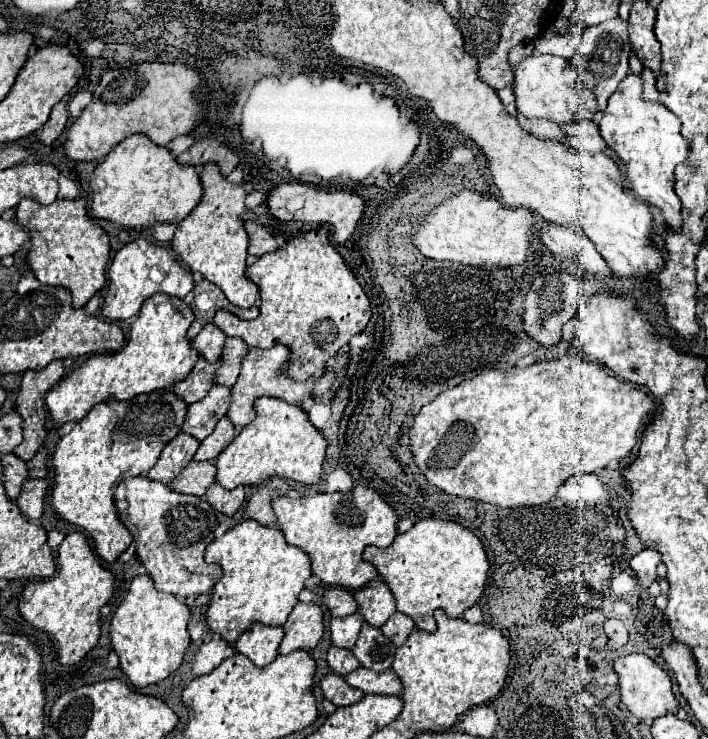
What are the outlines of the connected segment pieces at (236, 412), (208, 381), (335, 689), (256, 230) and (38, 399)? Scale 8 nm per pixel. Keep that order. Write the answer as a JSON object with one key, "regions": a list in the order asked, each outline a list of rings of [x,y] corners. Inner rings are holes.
{"regions":[[[[273,346],[273,348],[267,348],[267,350],[251,348],[247,352],[247,358],[243,358],[243,368],[239,372],[239,378],[237,378],[235,386],[231,386],[231,406],[227,410],[227,418],[233,422],[235,428],[243,428],[243,426],[247,426],[255,418],[253,402],[257,398],[261,398],[261,396],[271,396],[271,398],[285,400],[289,404],[299,404],[305,392],[311,392],[315,396],[321,396],[321,394],[325,394],[331,388],[331,384],[335,380],[335,374],[333,372],[327,372],[327,374],[323,374],[321,378],[317,378],[313,382],[293,382],[287,376],[283,376],[281,374],[281,366],[289,358],[287,352],[289,350],[285,346]]],[[[199,358],[195,362],[193,370],[189,372],[189,376],[183,382],[175,384],[175,388],[173,388],[175,394],[181,394],[183,402],[189,402],[189,404],[199,402],[207,394],[207,390],[213,386],[213,372],[217,368],[219,368],[219,362],[209,364],[209,362],[205,362],[205,358]]],[[[329,672],[327,676],[321,678],[319,682],[321,686],[321,692],[323,692],[323,698],[333,702],[335,706],[351,706],[355,702],[359,702],[363,698],[363,692],[361,690],[355,690],[351,688],[343,676],[337,676],[333,672]]],[[[245,220],[245,228],[247,228],[247,236],[249,236],[249,250],[247,250],[249,254],[263,256],[267,252],[277,250],[275,238],[265,226],[261,226],[261,224],[253,222],[253,220]]],[[[61,360],[51,362],[43,370],[27,370],[23,372],[19,396],[15,402],[15,412],[23,418],[23,442],[13,450],[15,456],[19,456],[23,462],[31,460],[37,448],[45,440],[45,394],[63,378],[65,366]]]]}

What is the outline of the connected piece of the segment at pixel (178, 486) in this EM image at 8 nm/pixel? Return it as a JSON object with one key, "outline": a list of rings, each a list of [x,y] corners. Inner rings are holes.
{"outline":[[[191,462],[177,474],[169,486],[179,494],[193,494],[203,496],[207,488],[215,482],[215,464],[213,462]]]}

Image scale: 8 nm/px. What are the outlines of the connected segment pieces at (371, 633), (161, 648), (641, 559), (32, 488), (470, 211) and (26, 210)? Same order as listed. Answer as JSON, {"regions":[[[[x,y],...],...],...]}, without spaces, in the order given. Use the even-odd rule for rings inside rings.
{"regions":[[[[369,624],[361,626],[361,636],[351,652],[365,668],[371,668],[375,672],[391,668],[391,662],[395,660],[395,646],[387,638],[383,638],[379,628],[373,628]]],[[[145,576],[133,578],[125,600],[119,604],[111,616],[111,648],[119,654],[119,666],[129,676],[135,688],[157,684],[165,680],[183,660],[183,654],[189,646],[187,632],[189,608],[179,602],[173,594],[155,590],[153,580]]],[[[649,548],[641,550],[637,556],[631,558],[629,566],[635,572],[635,576],[637,576],[637,580],[639,580],[639,584],[643,588],[647,588],[651,582],[657,580],[657,572],[655,570],[657,570],[659,562],[661,562],[661,556],[655,550],[649,550]]],[[[27,480],[21,488],[19,498],[15,500],[15,504],[19,506],[19,510],[23,512],[23,516],[27,520],[39,520],[43,514],[43,506],[47,500],[47,490],[49,490],[49,482],[47,480]]],[[[461,190],[439,202],[413,234],[417,250],[431,260],[451,260],[471,266],[515,266],[529,256],[529,242],[537,218],[527,208],[505,208],[495,198],[475,190]]],[[[23,198],[15,208],[17,222],[29,230],[31,250],[27,264],[41,284],[61,286],[71,292],[75,308],[87,304],[87,300],[105,286],[105,270],[109,262],[109,236],[93,224],[87,214],[85,200],[55,200],[49,206],[41,206],[31,198]]]]}

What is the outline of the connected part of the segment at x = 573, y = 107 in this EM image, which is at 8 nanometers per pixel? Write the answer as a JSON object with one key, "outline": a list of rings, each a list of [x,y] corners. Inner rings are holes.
{"outline":[[[531,54],[525,60],[513,68],[513,92],[515,92],[515,104],[517,112],[527,118],[547,118],[557,124],[571,122],[577,118],[591,120],[599,116],[595,110],[595,94],[589,90],[577,88],[577,76],[579,72],[573,68],[571,62],[567,62],[561,56],[545,56],[545,54]]]}

